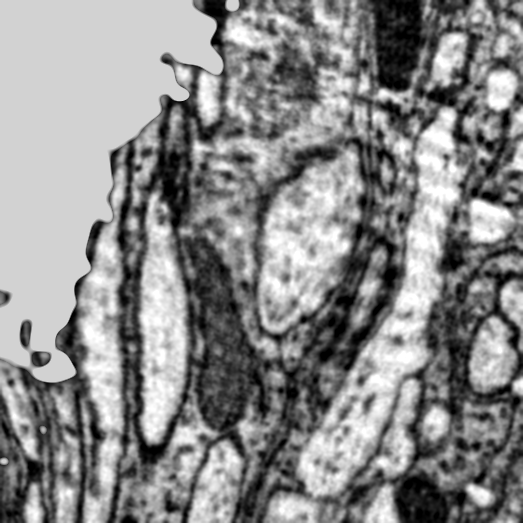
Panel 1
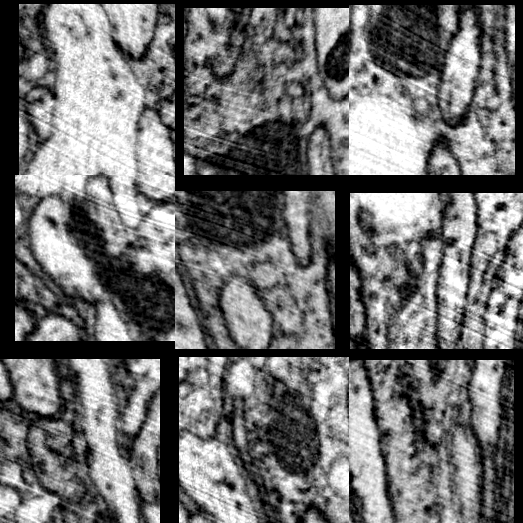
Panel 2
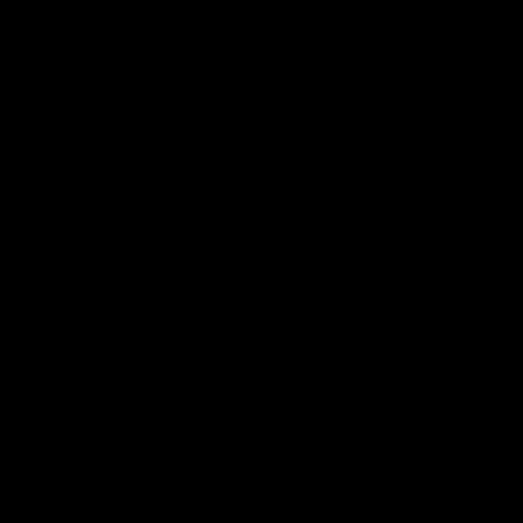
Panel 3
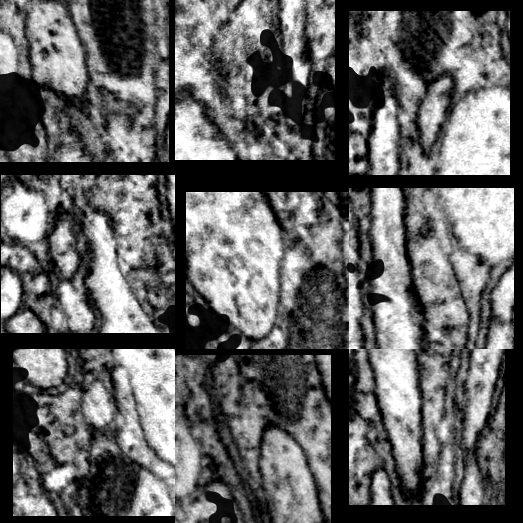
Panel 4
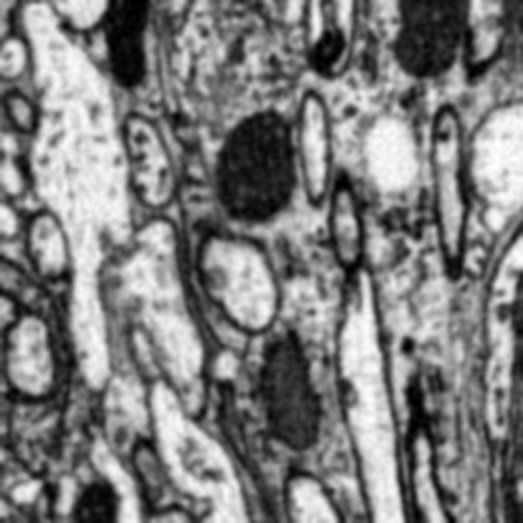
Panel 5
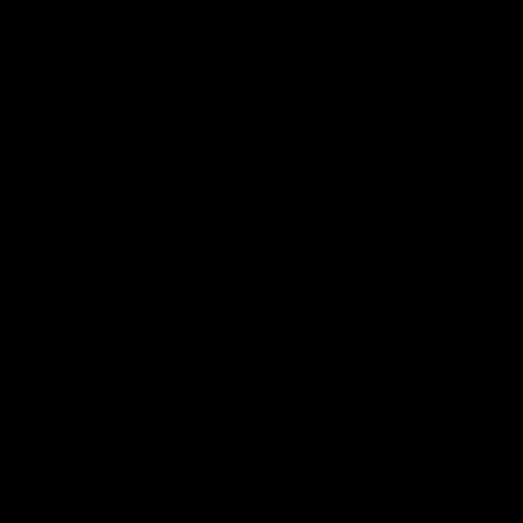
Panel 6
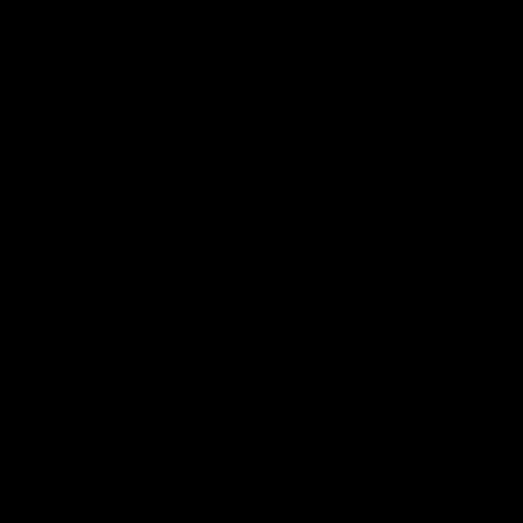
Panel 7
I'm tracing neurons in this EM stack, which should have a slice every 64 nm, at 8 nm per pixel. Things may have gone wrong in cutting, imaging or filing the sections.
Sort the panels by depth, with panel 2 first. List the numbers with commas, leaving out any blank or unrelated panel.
2, 5, 1, 4

